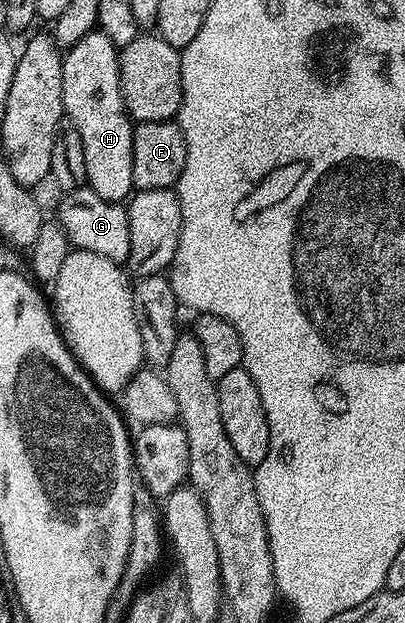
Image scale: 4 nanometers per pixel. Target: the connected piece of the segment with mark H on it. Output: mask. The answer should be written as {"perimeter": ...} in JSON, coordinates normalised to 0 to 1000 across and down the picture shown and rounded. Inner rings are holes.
{"perimeter":[[[225,51],[160,82],[153,95],[153,175],[160,188],[198,212],[207,230],[207,276],[212,299],[262,324],[309,326],[331,305],[326,289],[326,225],[333,197],[311,181],[311,169],[296,148],[294,75],[249,51]]]}

